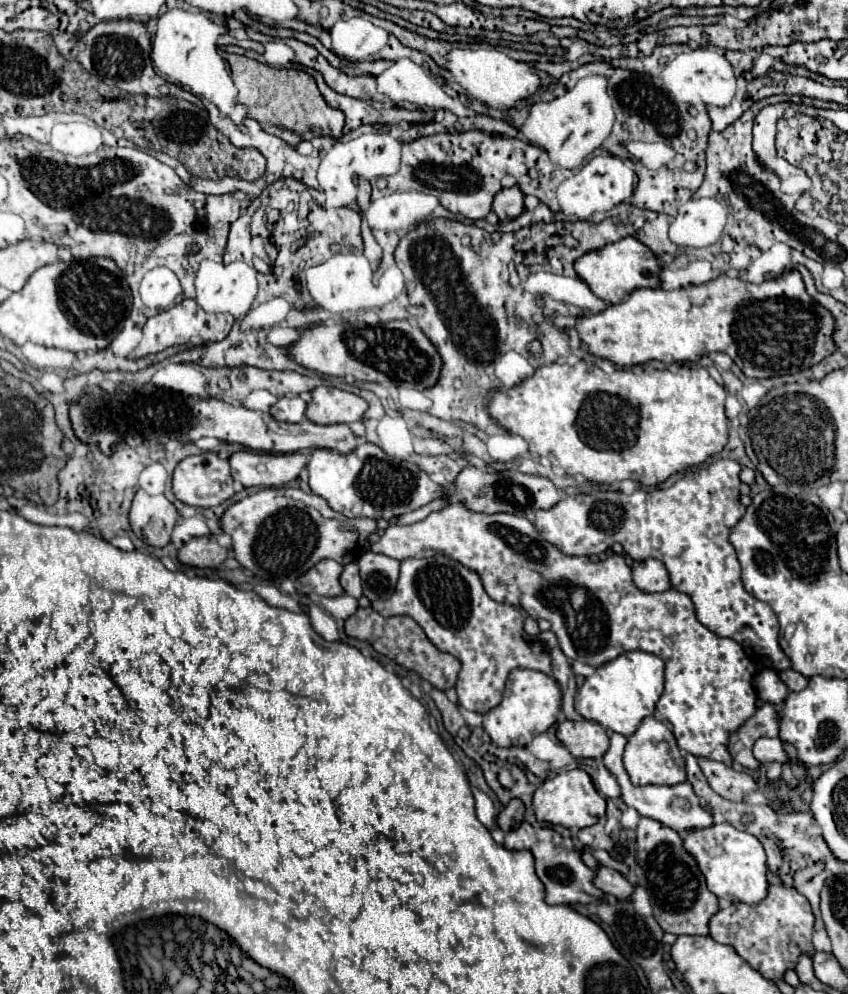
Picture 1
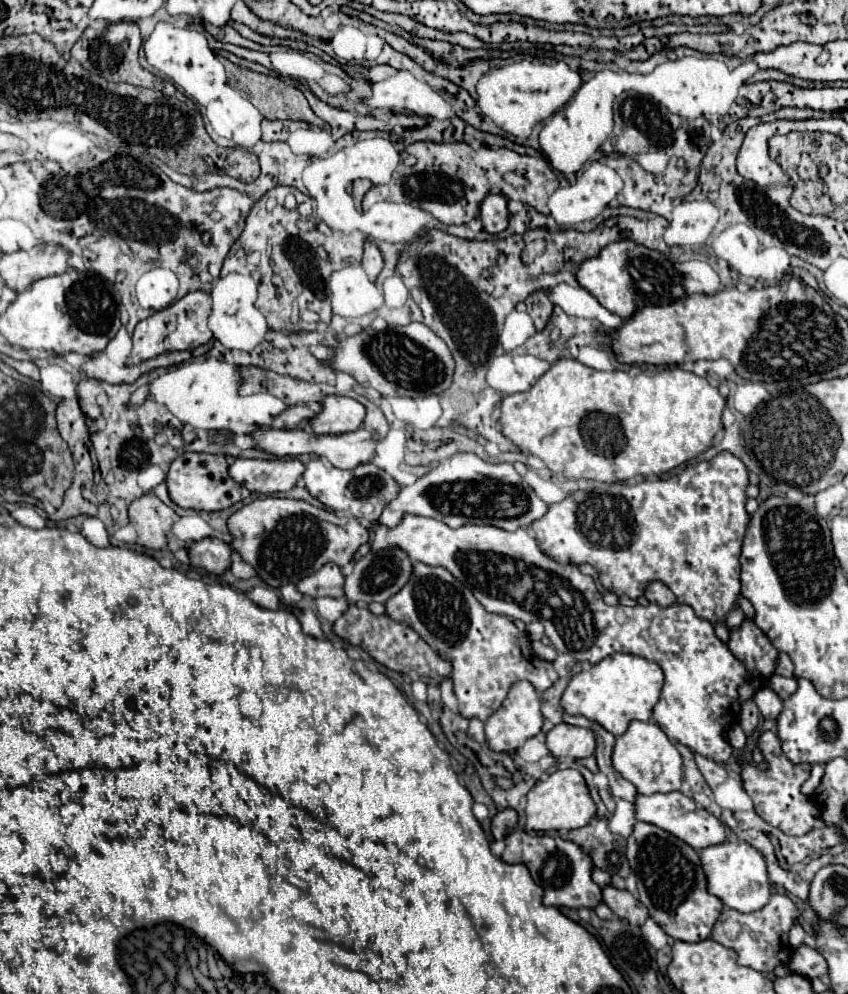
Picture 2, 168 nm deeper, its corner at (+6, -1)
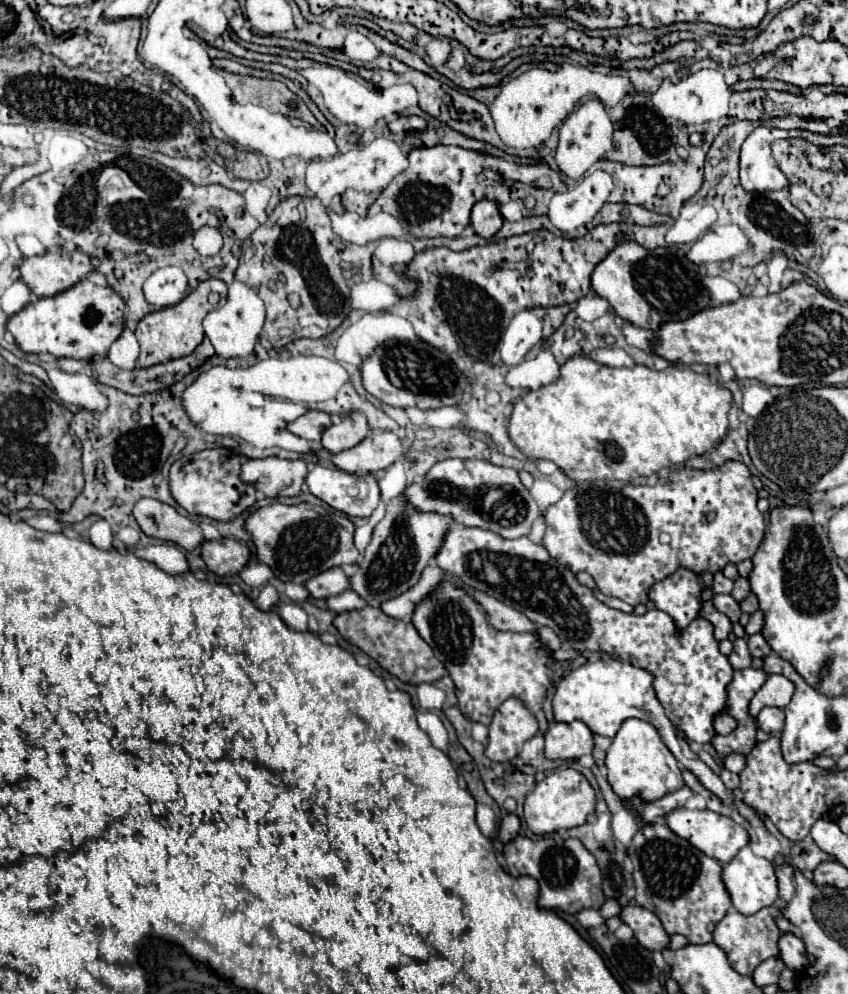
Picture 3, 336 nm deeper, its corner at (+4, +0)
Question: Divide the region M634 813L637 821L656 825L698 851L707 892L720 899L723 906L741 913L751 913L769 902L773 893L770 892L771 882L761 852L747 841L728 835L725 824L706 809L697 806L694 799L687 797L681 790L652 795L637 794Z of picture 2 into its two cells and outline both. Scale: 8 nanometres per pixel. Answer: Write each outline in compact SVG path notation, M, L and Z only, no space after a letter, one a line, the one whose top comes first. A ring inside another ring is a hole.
M681 790L670 793L652 793L652 795L637 794L634 802L634 813L637 821L651 823L659 829L668 831L698 852L705 847L723 843L728 838L726 825L706 809L697 806L694 799L687 797Z
M729 834L727 840L717 845L705 847L698 852L706 889L711 895L720 899L723 906L741 913L758 911L769 902L771 882L768 876L766 861L753 845Z

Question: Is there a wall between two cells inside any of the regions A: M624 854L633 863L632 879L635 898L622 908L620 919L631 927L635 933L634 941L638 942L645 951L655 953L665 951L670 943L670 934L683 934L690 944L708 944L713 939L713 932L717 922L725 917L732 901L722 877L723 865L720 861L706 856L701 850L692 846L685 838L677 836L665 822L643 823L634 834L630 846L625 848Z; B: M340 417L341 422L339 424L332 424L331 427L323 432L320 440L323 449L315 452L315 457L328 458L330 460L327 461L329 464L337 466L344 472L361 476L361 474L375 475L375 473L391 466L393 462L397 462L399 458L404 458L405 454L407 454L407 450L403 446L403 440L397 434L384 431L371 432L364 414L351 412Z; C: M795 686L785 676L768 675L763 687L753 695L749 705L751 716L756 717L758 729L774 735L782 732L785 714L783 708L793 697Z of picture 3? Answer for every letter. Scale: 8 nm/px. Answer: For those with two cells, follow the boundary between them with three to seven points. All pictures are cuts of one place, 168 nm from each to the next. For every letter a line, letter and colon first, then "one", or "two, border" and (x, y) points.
A: two, border (632, 901), (651, 911), (669, 935)
B: two, border (370, 431), (364, 438), (348, 449), (343, 449), (337, 453), (331, 453), (323, 449)
C: two, border (782, 709), (775, 706), (766, 706), (756, 717)

